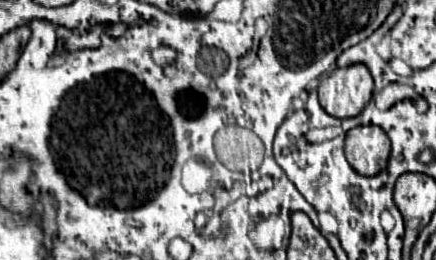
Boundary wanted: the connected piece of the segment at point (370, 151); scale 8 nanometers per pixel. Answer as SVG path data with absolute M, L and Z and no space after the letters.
M357 126L345 136L347 162L365 176L373 176L381 170L379 162L385 162L391 152L389 136L379 126Z

